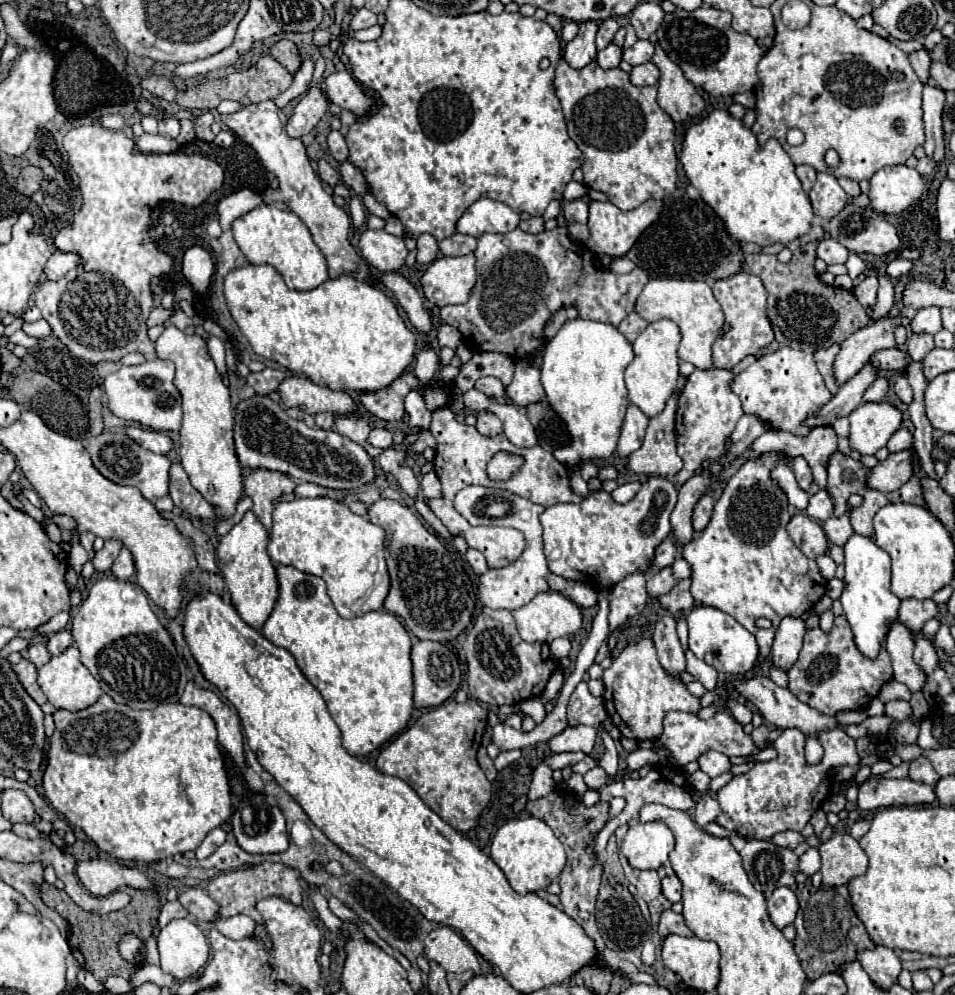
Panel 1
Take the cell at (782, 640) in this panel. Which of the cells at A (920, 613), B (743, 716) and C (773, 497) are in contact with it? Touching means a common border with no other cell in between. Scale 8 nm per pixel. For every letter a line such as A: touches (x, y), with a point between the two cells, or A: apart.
A: apart
B: apart
C: touches (777, 628)

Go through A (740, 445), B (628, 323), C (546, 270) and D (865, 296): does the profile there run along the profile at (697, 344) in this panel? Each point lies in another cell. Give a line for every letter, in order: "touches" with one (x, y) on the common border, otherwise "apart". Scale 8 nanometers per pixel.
A: apart
B: touches (641, 316)
C: touches (639, 294)
D: apart

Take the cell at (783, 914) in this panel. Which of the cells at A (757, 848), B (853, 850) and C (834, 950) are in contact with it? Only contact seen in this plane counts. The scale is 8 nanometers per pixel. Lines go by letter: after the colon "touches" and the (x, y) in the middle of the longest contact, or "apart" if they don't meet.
A: touches (779, 887)
B: apart
C: touches (797, 911)

